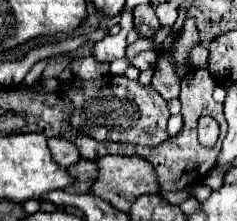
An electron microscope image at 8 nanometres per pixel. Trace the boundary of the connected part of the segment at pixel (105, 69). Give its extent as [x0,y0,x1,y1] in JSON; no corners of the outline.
[73,56,110,80]

